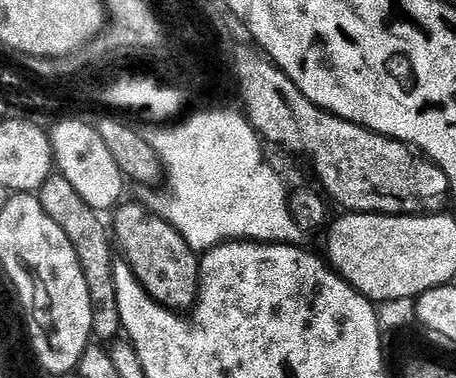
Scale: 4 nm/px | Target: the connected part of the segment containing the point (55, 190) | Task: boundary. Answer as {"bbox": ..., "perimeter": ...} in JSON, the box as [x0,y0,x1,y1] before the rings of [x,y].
{"bbox":[36,174,122,332],"perimeter":[[[52,174],[42,184],[36,193],[38,200],[44,206],[48,218],[64,230],[68,242],[76,250],[80,258],[80,266],[84,270],[84,278],[88,282],[90,297],[94,303],[94,332],[118,332],[122,327],[122,319],[118,313],[118,302],[116,300],[116,286],[114,285],[114,266],[116,263],[116,252],[112,247],[112,232],[103,217],[76,190],[72,190],[72,182],[68,182],[60,174]]]}

